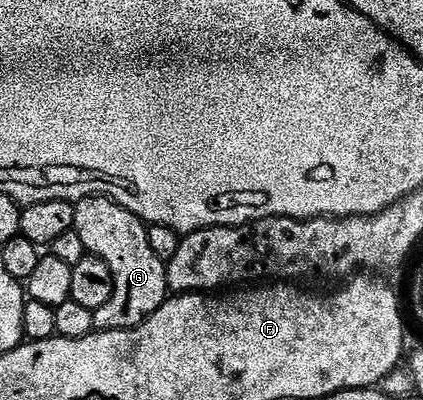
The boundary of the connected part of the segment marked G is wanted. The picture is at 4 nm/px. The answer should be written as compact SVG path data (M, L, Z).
M85 196L73 204L73 209L73 231L79 234L86 253L103 258L103 262L111 266L113 275L111 300L107 306L99 306L99 310L93 313L95 329L110 332L120 328L134 328L144 320L149 320L171 293L166 261L151 250L151 242L147 242L145 221L108 196Z

